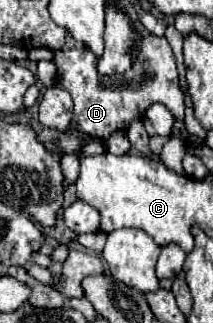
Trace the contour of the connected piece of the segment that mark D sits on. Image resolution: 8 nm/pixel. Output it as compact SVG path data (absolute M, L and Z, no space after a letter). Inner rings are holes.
M154 34L142 38L134 64L128 72L120 76L102 76L96 70L98 56L88 48L70 48L58 50L54 56L54 64L58 68L56 80L74 100L74 118L72 124L78 126L84 134L108 140L116 130L128 130L128 126L138 120L138 114L144 114L152 104L164 104L174 118L184 118L184 96L178 82L176 60L166 38L158 38Z

